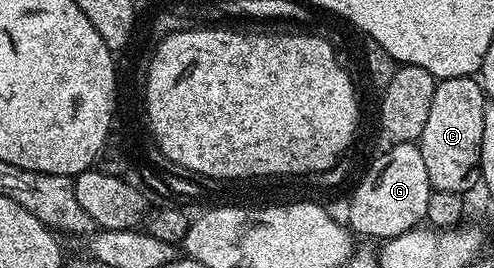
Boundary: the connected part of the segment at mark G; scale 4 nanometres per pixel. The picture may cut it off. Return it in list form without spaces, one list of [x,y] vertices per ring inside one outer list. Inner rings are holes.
[[[417,144],[393,145],[379,152],[379,157],[366,169],[350,197],[350,221],[355,234],[389,239],[407,233],[426,221],[428,199],[432,192],[428,179],[428,167],[424,167],[424,155]],[[358,232],[358,233],[357,233]]]

